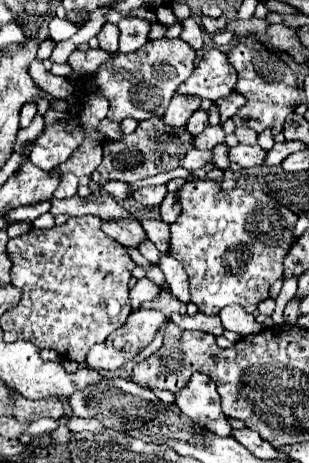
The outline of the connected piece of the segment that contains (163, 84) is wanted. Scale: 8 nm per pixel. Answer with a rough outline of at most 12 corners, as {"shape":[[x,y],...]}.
{"shape":[[202,28],[112,54],[78,84],[108,118],[162,118],[194,70]]}

